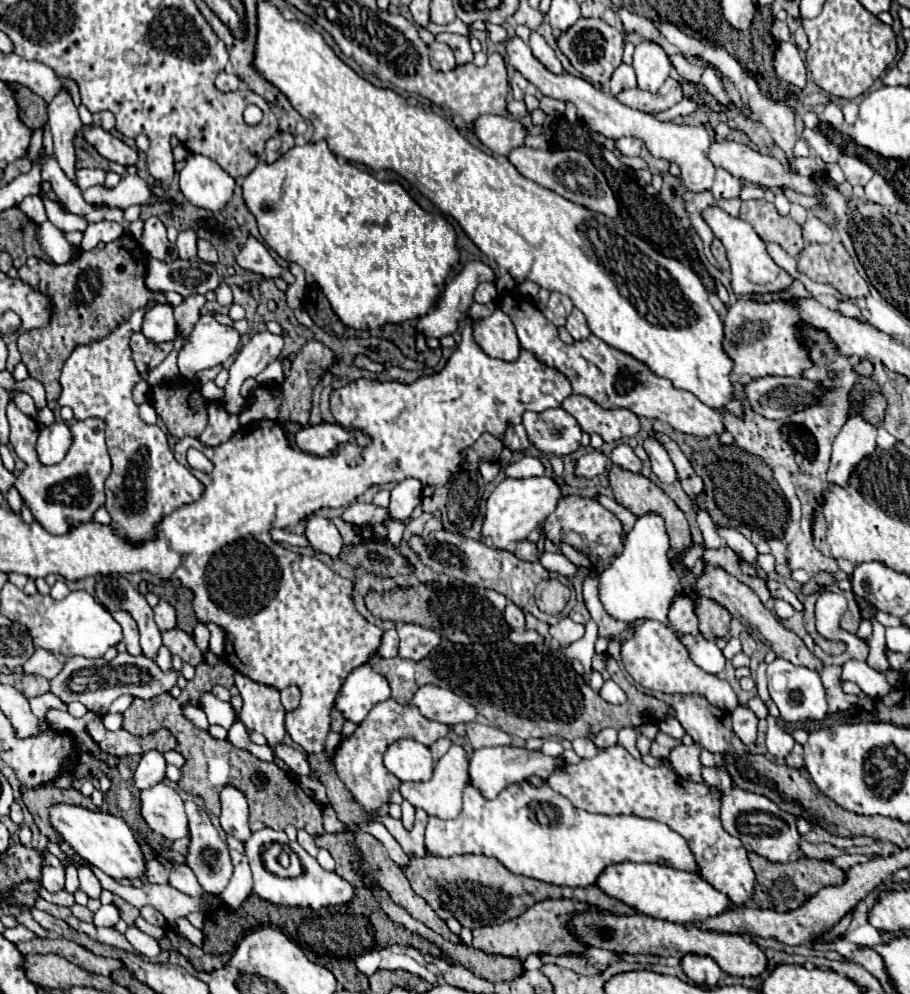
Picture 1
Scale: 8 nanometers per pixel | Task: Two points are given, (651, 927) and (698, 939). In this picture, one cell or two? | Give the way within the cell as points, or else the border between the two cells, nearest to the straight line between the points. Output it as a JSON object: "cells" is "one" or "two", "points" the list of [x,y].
{"cells":"one","points":[[674,935]]}

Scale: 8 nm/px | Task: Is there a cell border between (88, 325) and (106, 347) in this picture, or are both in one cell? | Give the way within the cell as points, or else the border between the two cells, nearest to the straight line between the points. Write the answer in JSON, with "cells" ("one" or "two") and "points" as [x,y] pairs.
{"cells":"two","points":[[73,350],[77,346],[80,346],[80,343],[94,342],[96,339],[104,338],[104,335],[109,335],[120,324],[120,321]]}

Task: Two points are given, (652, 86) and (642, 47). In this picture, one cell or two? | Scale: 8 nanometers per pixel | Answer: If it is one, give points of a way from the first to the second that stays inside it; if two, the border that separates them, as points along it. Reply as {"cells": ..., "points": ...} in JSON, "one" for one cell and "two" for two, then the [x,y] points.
{"cells":"one","points":[[652,66]]}

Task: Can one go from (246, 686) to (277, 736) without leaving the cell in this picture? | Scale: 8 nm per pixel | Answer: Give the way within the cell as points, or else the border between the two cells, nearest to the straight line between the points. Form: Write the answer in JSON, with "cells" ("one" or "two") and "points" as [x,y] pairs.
{"cells":"one","points":[[260,714]]}

